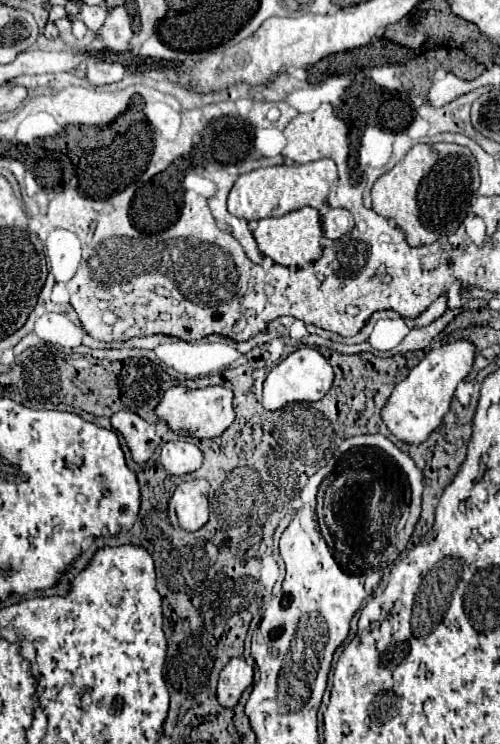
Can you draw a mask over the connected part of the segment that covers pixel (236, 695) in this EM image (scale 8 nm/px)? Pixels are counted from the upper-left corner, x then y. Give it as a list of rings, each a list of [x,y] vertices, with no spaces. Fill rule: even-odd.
[[[232,658],[218,680],[218,702],[224,708],[234,708],[242,696],[242,692],[252,684],[252,668],[244,662],[244,658]]]

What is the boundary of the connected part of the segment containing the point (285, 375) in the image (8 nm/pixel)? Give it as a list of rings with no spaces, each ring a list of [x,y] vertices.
[[[302,346],[294,350],[290,356],[286,356],[278,366],[270,370],[270,374],[264,380],[264,398],[262,404],[266,410],[280,410],[290,402],[314,402],[326,396],[326,392],[332,388],[334,372],[328,360],[316,350]]]

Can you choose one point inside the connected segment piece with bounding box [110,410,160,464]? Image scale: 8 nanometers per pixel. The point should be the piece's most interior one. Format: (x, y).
(140, 437)

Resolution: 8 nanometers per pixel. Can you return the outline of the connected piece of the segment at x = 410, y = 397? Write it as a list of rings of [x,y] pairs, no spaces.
[[[468,340],[444,344],[442,348],[430,350],[410,374],[394,388],[380,416],[388,430],[406,444],[422,444],[442,422],[442,416],[450,408],[456,386],[466,378],[474,362],[474,346]]]

